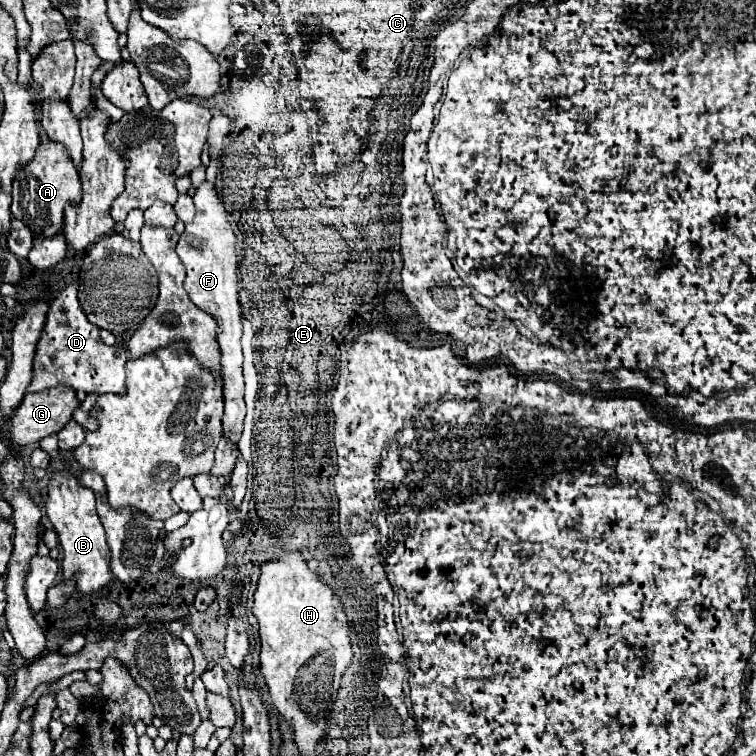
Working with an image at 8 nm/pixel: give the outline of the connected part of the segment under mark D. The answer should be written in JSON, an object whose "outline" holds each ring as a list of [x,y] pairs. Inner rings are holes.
{"outline":[[[67,285],[51,303],[43,335],[33,361],[33,381],[29,391],[43,391],[55,385],[69,385],[87,393],[125,393],[125,347],[107,347],[99,339],[99,327],[91,325],[79,305],[77,285]]]}

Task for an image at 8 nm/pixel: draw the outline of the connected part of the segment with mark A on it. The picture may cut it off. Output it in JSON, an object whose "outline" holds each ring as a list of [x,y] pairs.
{"outline":[[[43,141],[39,143],[37,155],[27,161],[25,169],[17,171],[17,177],[13,179],[13,205],[11,213],[23,221],[33,235],[39,237],[53,237],[63,227],[63,211],[69,201],[81,199],[81,181],[79,171],[73,167],[73,159],[69,153],[65,153],[65,147],[57,141]]]}

